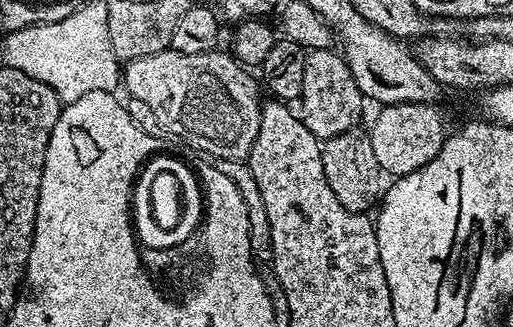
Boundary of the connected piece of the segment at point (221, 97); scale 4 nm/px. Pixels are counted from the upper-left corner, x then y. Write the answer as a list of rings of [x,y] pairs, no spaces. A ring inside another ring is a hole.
[[[170,49],[133,59],[124,64],[123,87],[132,98],[147,101],[166,132],[202,151],[205,157],[245,161],[261,128],[263,91],[258,80],[253,80],[232,54],[224,55],[223,51],[179,53]]]

